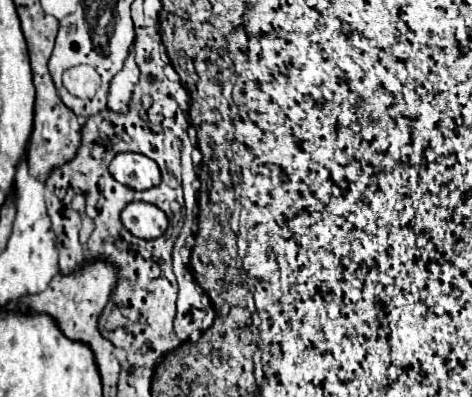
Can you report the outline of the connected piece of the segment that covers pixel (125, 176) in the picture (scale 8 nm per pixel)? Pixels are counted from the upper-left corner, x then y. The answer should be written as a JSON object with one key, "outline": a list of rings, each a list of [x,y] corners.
{"outline":[[[117,153],[109,171],[119,183],[137,191],[151,189],[161,181],[157,163],[141,153]]]}

